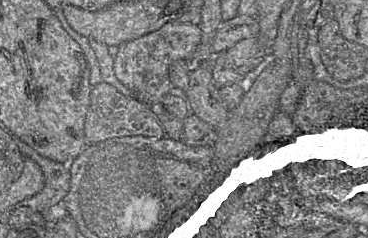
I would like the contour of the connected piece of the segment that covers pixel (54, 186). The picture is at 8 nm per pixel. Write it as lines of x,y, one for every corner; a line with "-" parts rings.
16,139
19,150
25,161
33,160
41,168
44,175
44,188
35,196
20,202
16,206
28,206
33,211
43,213
61,203
70,188
69,164
62,164
40,156
33,148

